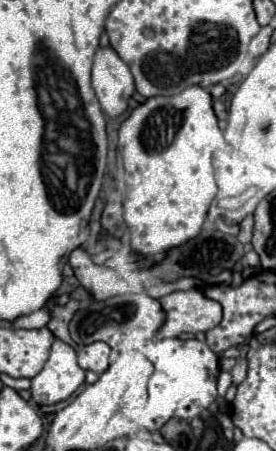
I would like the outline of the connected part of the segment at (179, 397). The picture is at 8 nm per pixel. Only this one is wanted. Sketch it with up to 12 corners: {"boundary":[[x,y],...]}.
{"boundary":[[193,339],[151,343],[147,431],[217,399],[219,355]]}

